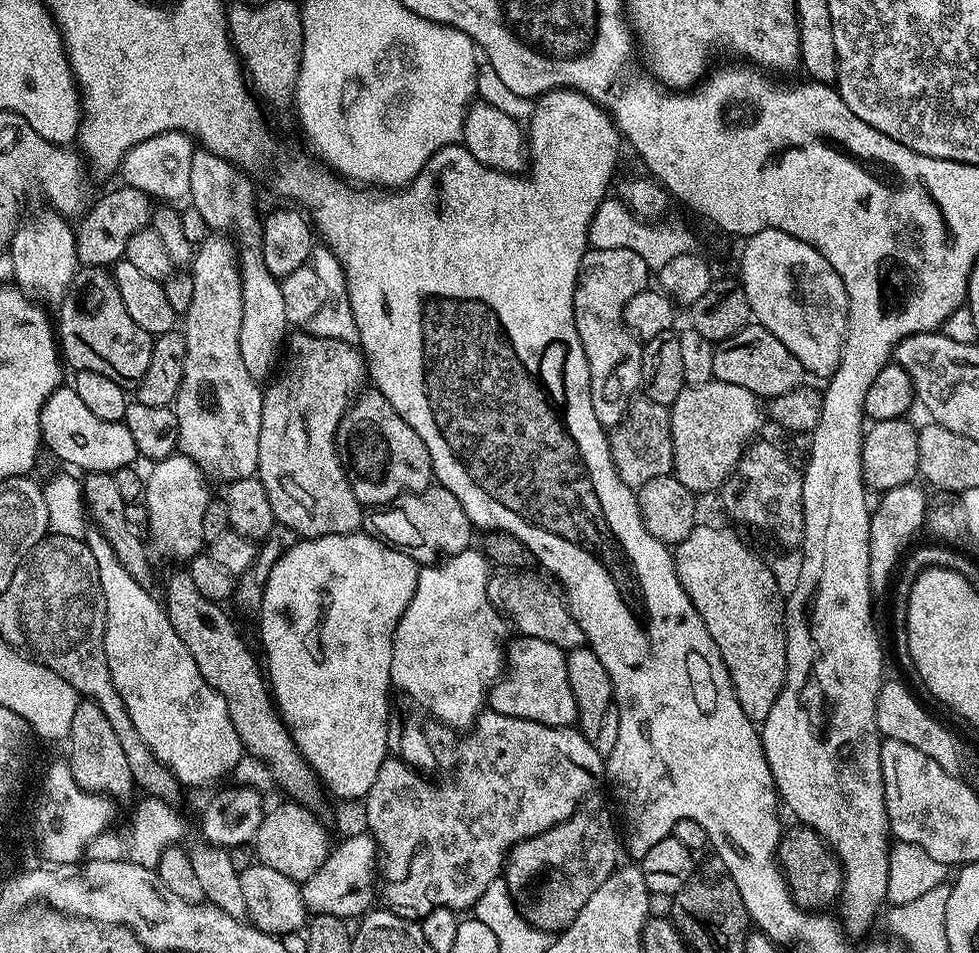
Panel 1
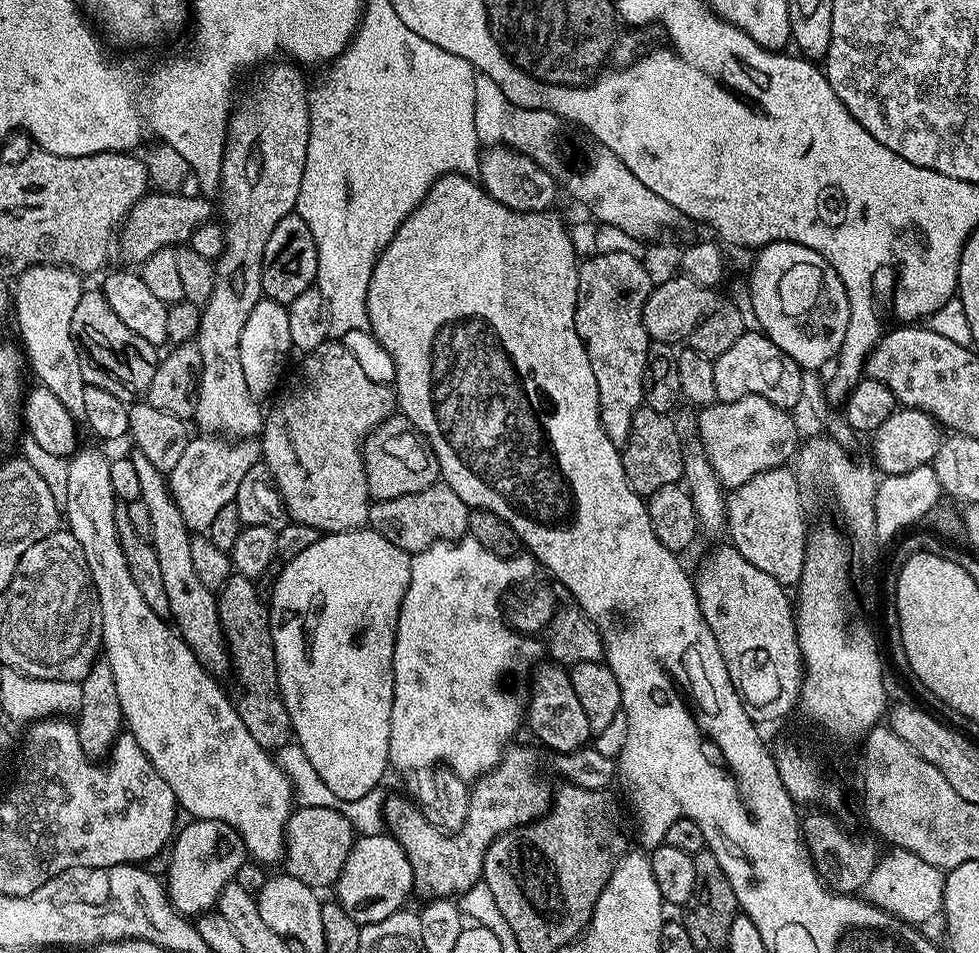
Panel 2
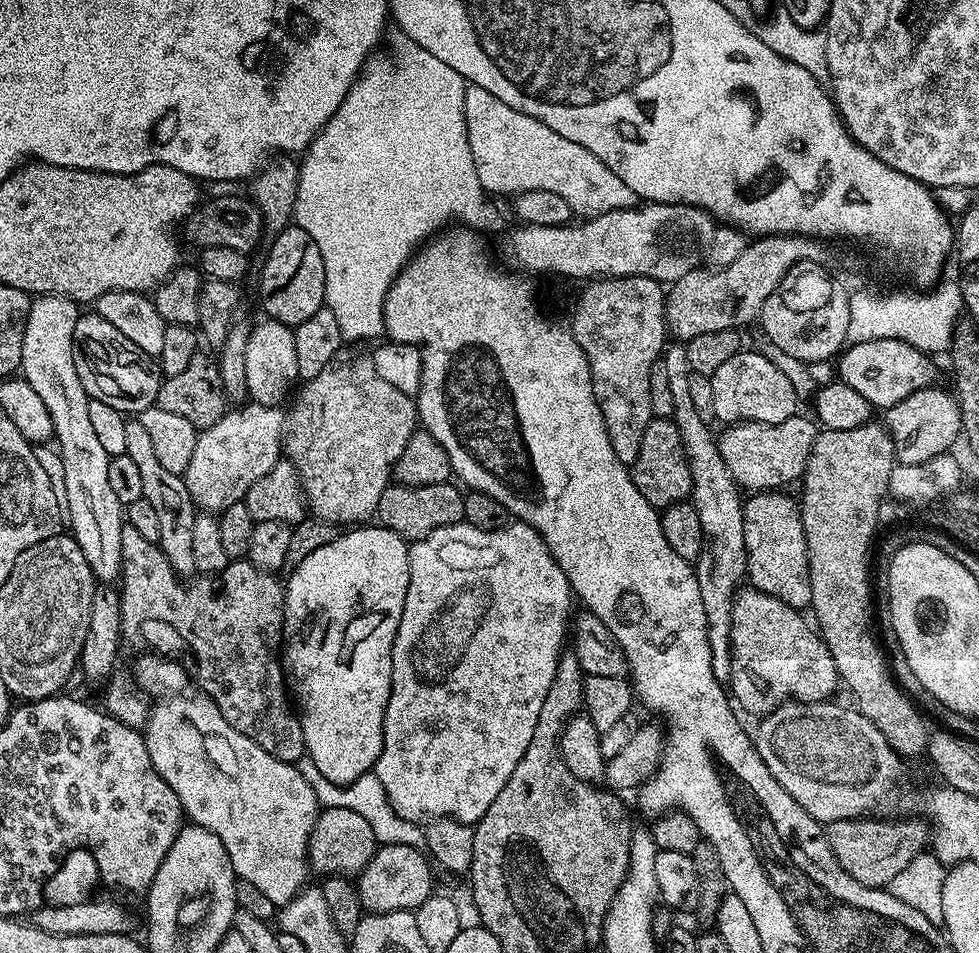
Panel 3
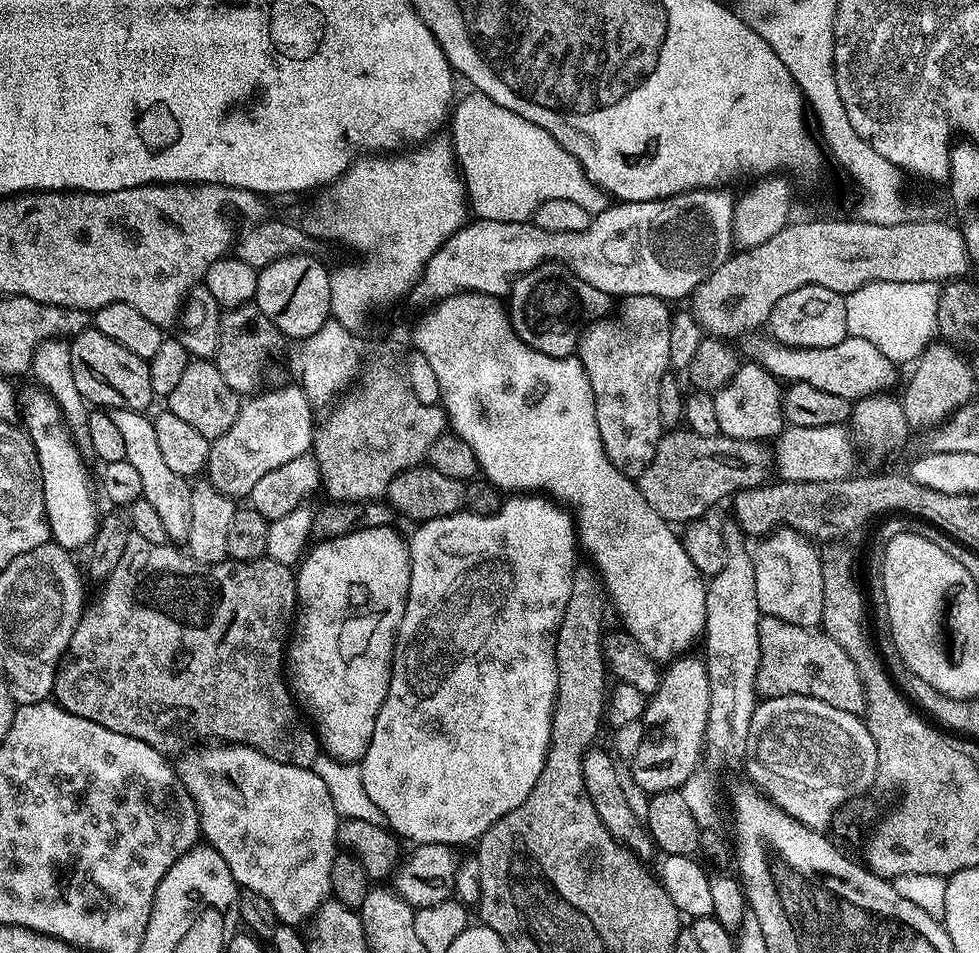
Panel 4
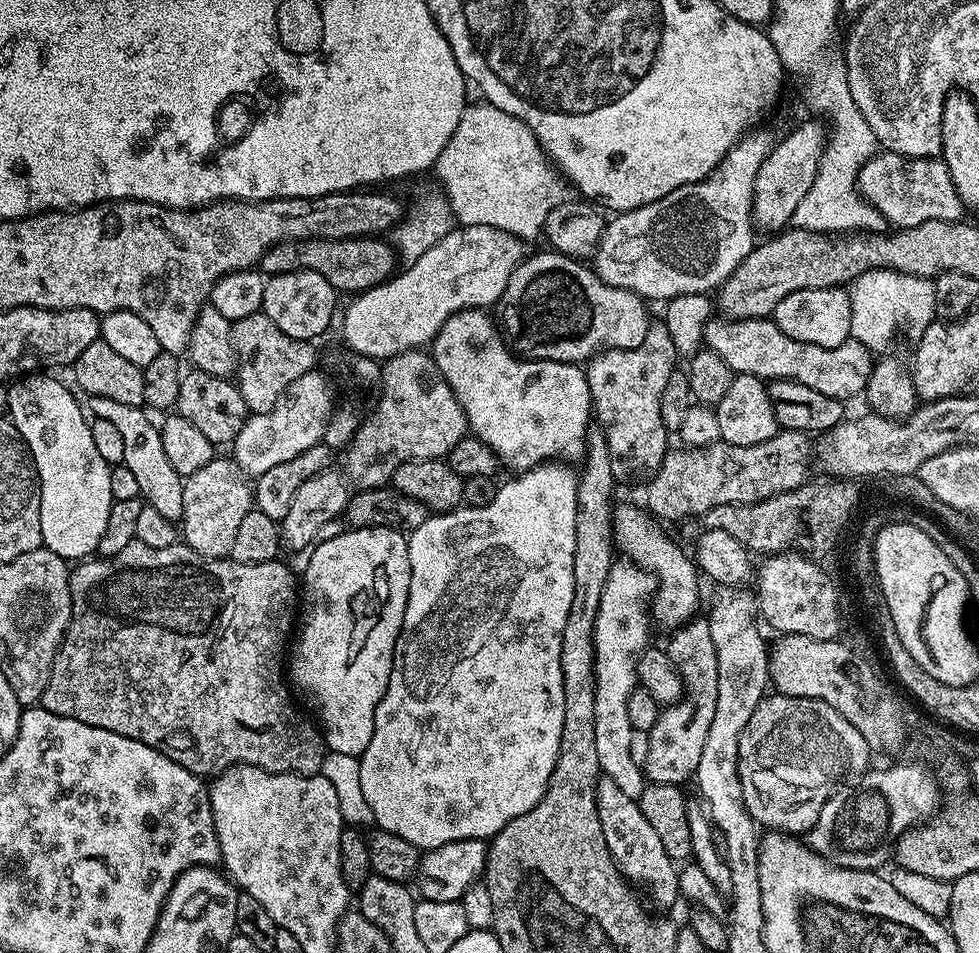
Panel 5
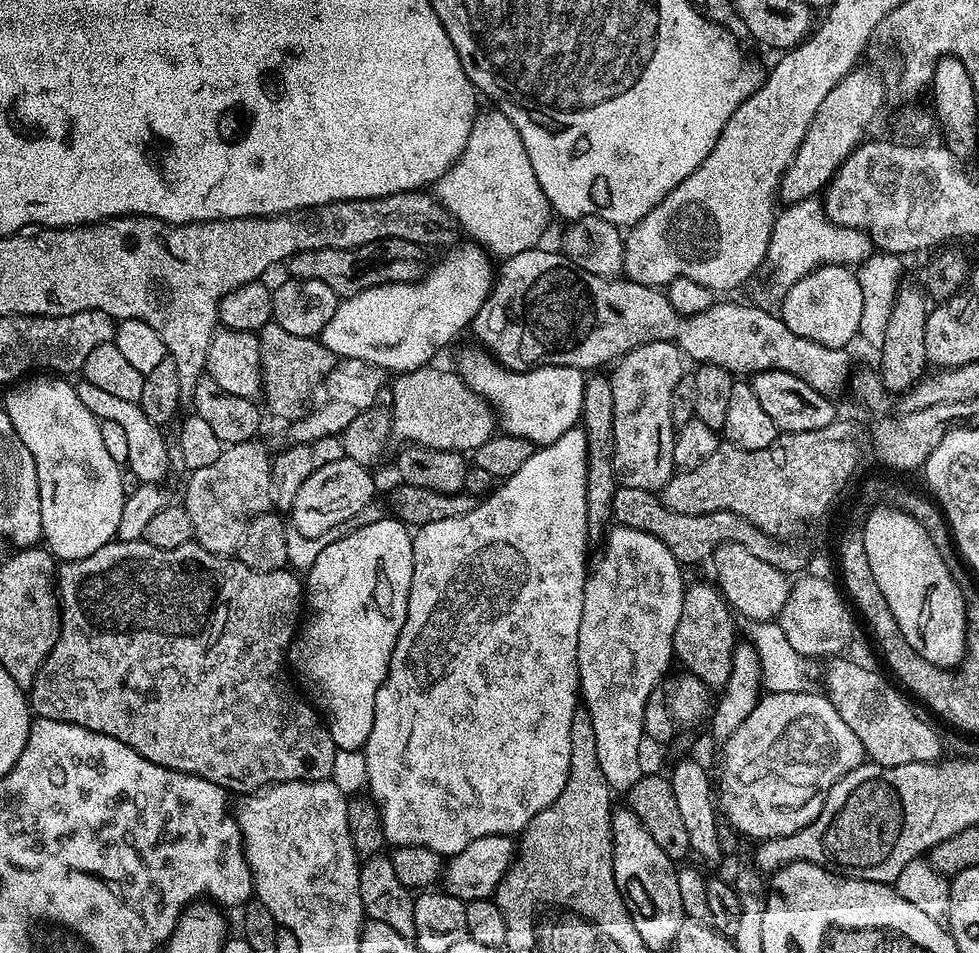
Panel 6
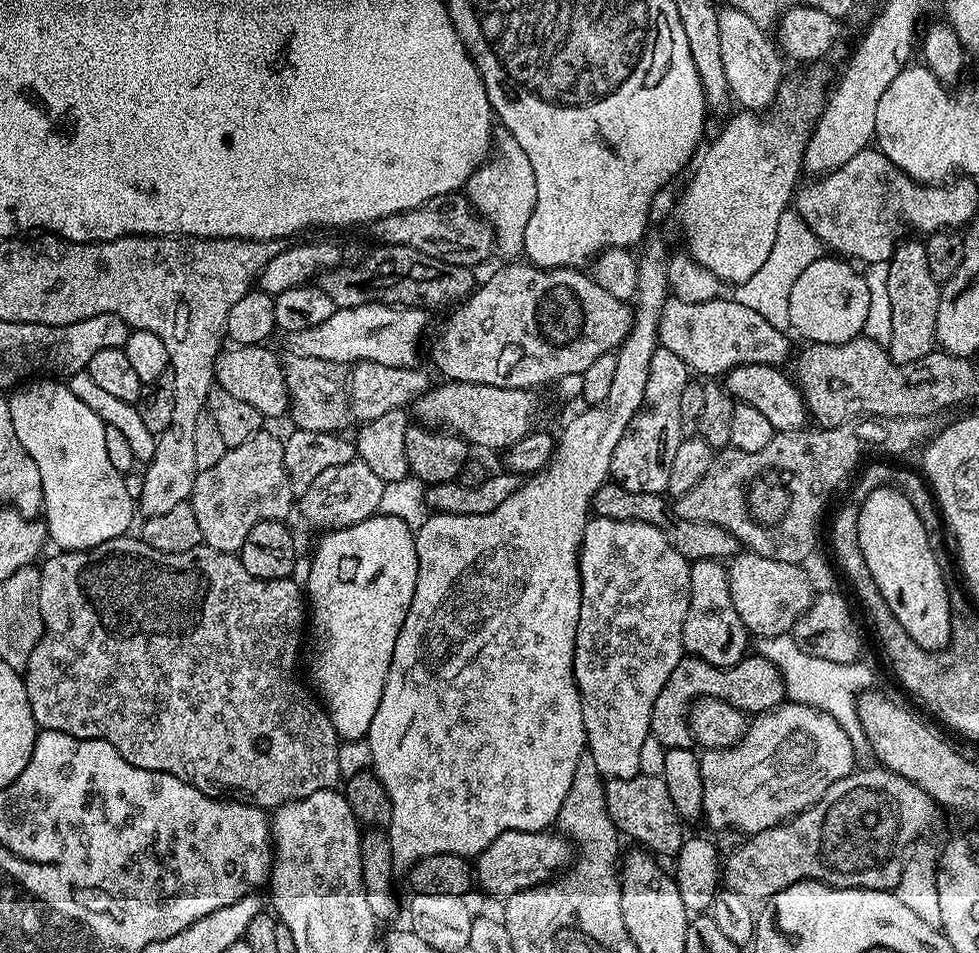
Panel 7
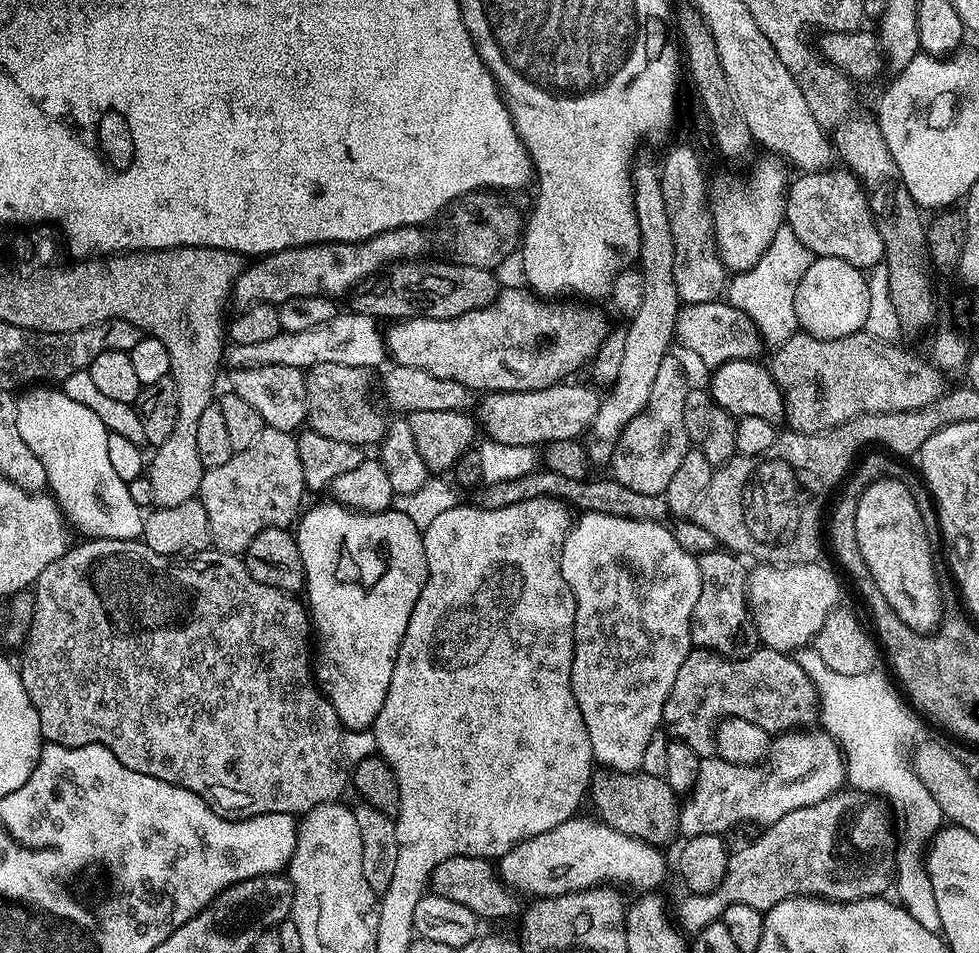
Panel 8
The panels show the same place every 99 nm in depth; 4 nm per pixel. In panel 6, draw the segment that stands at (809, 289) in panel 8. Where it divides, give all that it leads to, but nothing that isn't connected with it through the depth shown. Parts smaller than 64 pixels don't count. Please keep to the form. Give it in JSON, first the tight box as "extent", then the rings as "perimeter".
{"extent":[778,264,862,349],"perimeter":[[[842,264],[815,267],[808,276],[789,286],[781,300],[784,301],[778,307],[779,318],[794,334],[839,349],[857,339],[862,322],[862,286],[851,267]]]}

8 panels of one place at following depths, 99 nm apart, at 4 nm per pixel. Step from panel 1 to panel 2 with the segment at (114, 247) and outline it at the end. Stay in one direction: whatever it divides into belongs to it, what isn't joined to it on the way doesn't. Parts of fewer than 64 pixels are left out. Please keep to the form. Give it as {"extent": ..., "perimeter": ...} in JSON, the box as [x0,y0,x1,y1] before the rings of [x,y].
{"extent":[118,191,213,266],"perimeter":[[[151,191],[145,194],[140,201],[132,205],[126,219],[122,224],[122,231],[118,236],[118,244],[120,240],[120,256],[125,260],[125,265],[139,266],[144,263],[144,259],[150,254],[154,254],[163,248],[175,249],[177,246],[184,246],[189,243],[194,234],[194,230],[198,230],[198,226],[209,223],[213,219],[212,206],[198,196],[182,196],[183,194],[165,194],[161,191]]]}

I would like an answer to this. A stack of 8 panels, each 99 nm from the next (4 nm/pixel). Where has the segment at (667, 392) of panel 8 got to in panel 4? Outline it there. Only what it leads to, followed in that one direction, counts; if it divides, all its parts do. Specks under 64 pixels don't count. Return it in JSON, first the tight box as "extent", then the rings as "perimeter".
{"extent":[578,294,673,478],"perimeter":[[[650,294],[626,296],[619,301],[620,317],[617,320],[600,318],[589,323],[580,334],[578,359],[586,370],[586,378],[590,382],[590,390],[594,394],[594,406],[598,418],[598,434],[602,438],[602,446],[606,450],[606,458],[614,462],[614,466],[622,474],[639,478],[642,470],[650,464],[654,450],[662,435],[662,425],[658,414],[658,390],[662,378],[669,371],[670,358],[670,326],[673,309],[665,301]]]}

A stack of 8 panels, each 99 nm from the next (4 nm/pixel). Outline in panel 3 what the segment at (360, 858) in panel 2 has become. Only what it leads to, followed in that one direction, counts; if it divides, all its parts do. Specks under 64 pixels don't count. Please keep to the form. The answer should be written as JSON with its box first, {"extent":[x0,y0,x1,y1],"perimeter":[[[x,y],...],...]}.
{"extent":[358,844,434,913],"perimeter":[[[380,844],[374,858],[370,858],[358,877],[361,909],[369,913],[407,912],[420,908],[434,892],[432,868],[433,861],[421,849],[401,844]]]}

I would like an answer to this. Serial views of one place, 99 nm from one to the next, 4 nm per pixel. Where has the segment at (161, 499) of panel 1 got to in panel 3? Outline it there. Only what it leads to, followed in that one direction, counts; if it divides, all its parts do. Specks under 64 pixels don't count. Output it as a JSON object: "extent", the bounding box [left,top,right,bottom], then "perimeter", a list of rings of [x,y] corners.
{"extent":[183,402,285,514],"perimeter":[[[248,402],[225,412],[214,426],[203,429],[197,435],[194,454],[183,474],[197,509],[219,514],[226,506],[241,503],[250,486],[254,486],[262,474],[270,474],[282,456],[285,415],[283,407]]]}

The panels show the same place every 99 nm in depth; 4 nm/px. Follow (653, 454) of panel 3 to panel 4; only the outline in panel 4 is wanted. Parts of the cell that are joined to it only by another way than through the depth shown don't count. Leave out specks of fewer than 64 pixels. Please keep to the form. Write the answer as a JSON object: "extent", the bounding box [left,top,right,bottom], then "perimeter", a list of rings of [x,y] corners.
{"extent":[638,426,770,526],"perimeter":[[[677,426],[661,435],[650,464],[638,478],[640,493],[661,518],[673,526],[683,526],[689,520],[707,517],[718,500],[765,483],[770,476],[770,456],[763,448],[755,440],[694,434]]]}

